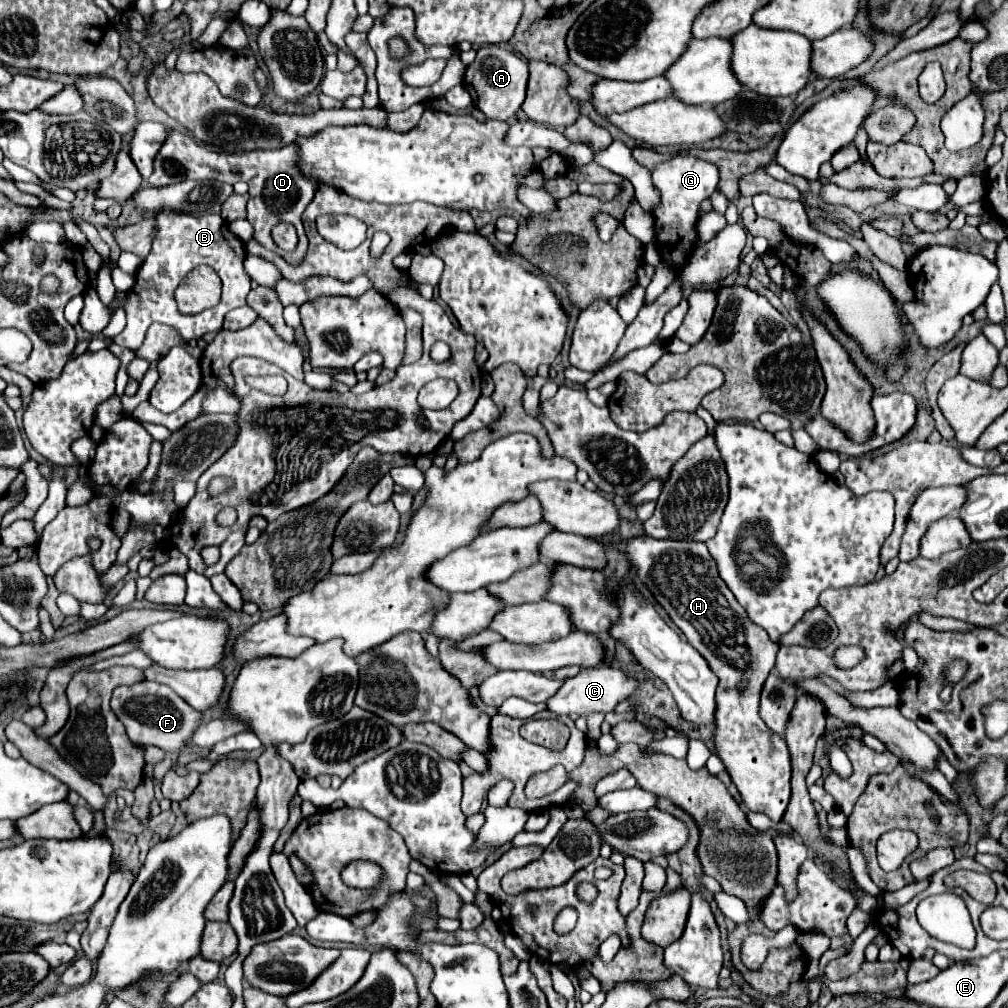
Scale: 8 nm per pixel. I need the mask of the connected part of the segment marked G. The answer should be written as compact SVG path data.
M677 155L653 171L653 183L661 191L661 205L653 209L655 217L655 229L657 229L657 241L661 257L673 265L683 265L693 249L693 243L697 239L695 235L695 223L699 217L699 203L707 199L719 181L719 171L713 167L713 163L707 163L703 159L691 157L691 155Z

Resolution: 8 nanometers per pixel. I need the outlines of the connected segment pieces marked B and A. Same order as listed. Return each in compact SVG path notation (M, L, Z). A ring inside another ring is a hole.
M159 211L155 217L155 235L153 235L151 253L147 255L143 265L137 269L133 287L127 293L123 293L121 303L117 297L113 297L111 313L115 313L121 305L127 315L127 325L115 337L115 343L123 345L131 351L137 351L143 345L145 333L151 327L151 323L165 323L165 325L175 327L185 341L199 339L205 333L219 331L223 327L223 317L227 315L227 311L231 311L233 307L245 305L245 297L251 289L249 287L251 279L243 269L245 255L247 255L245 243L231 233L229 223L225 219L221 219L221 215L193 217L193 215L177 215L173 211ZM197 265L209 265L219 273L219 277L223 281L223 293L221 293L221 301L217 307L205 309L197 315L187 317L177 311L173 293L179 287L179 283Z
M481 47L477 51L477 59L465 71L465 89L471 93L473 105L489 119L507 121L525 101L527 77L527 61L523 63L523 59L517 59L517 55L487 55L487 47Z

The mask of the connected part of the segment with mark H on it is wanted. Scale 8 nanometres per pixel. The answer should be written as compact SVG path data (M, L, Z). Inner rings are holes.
M553 531L553 535L545 539L541 555L547 561L605 569L607 549L615 549L627 557L637 579L653 593L671 621L685 633L687 641L707 659L709 667L719 677L715 745L745 805L767 817L783 817L791 797L789 749L783 737L777 737L771 729L767 731L767 725L757 713L759 693L769 671L775 669L779 645L773 645L769 635L747 617L745 609L719 577L715 559L701 541L651 539L645 535L619 541L593 541L581 535Z

